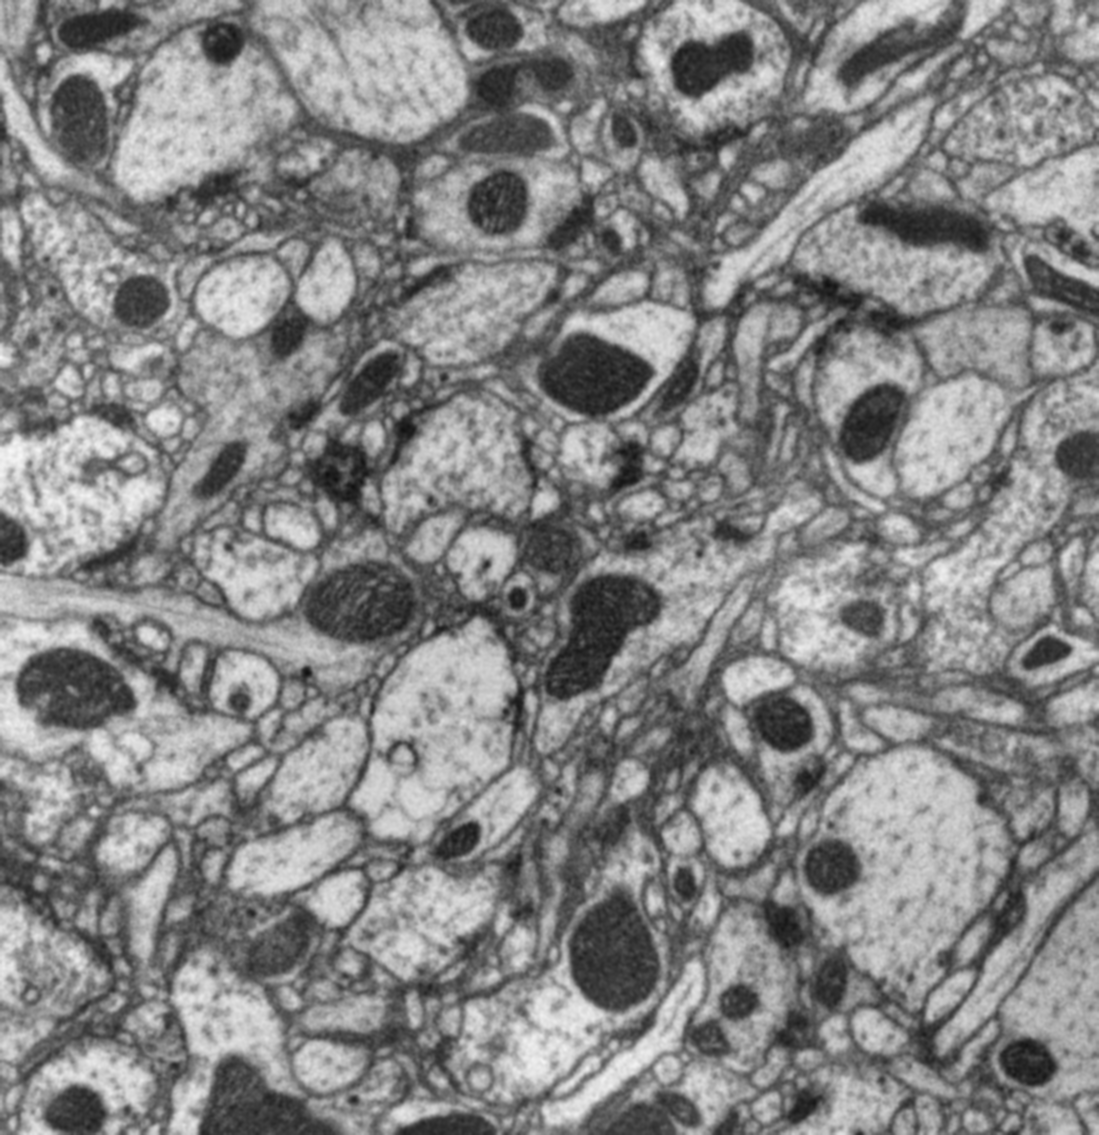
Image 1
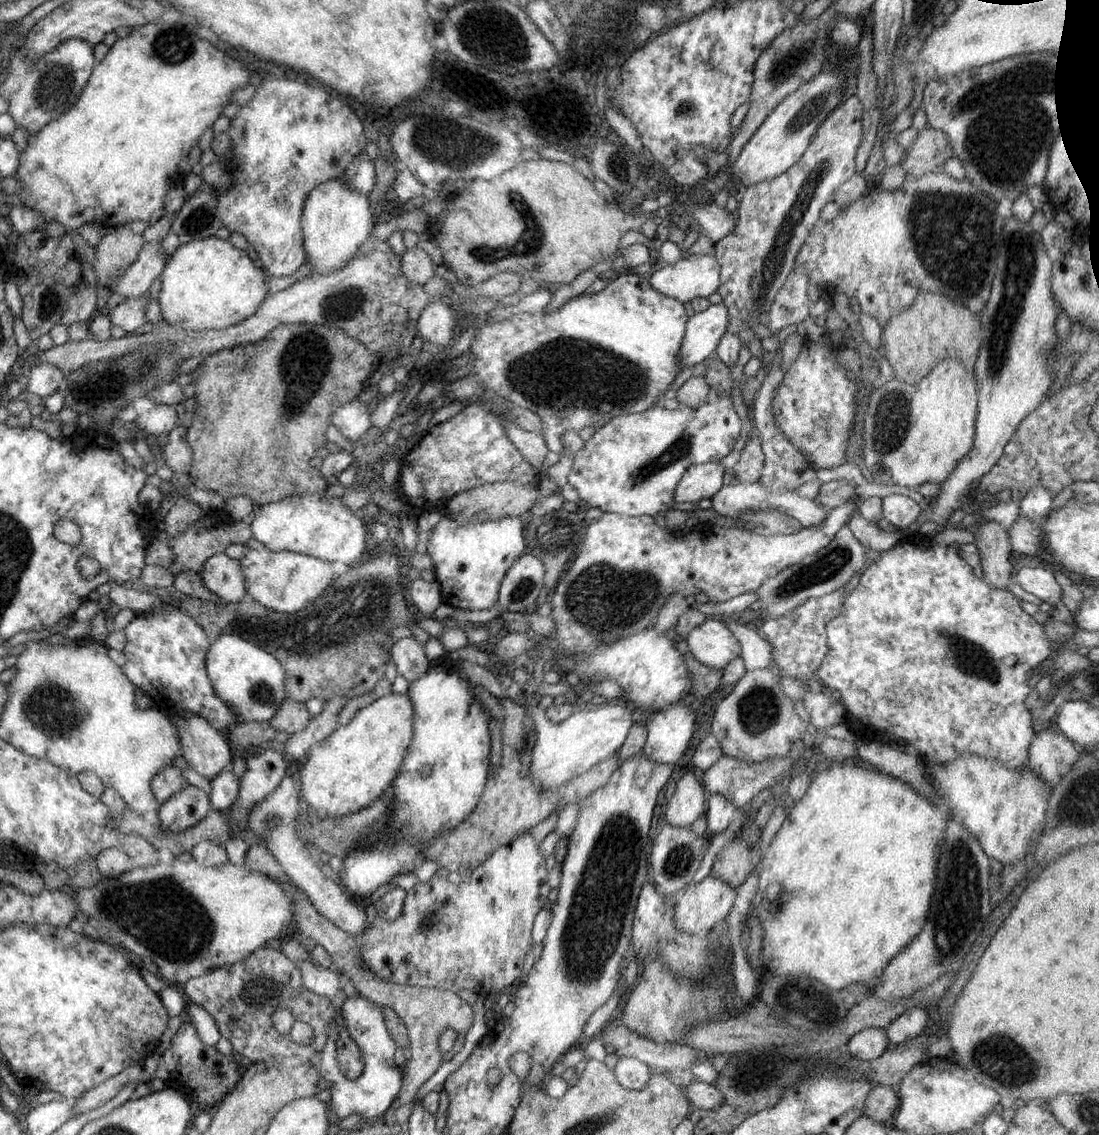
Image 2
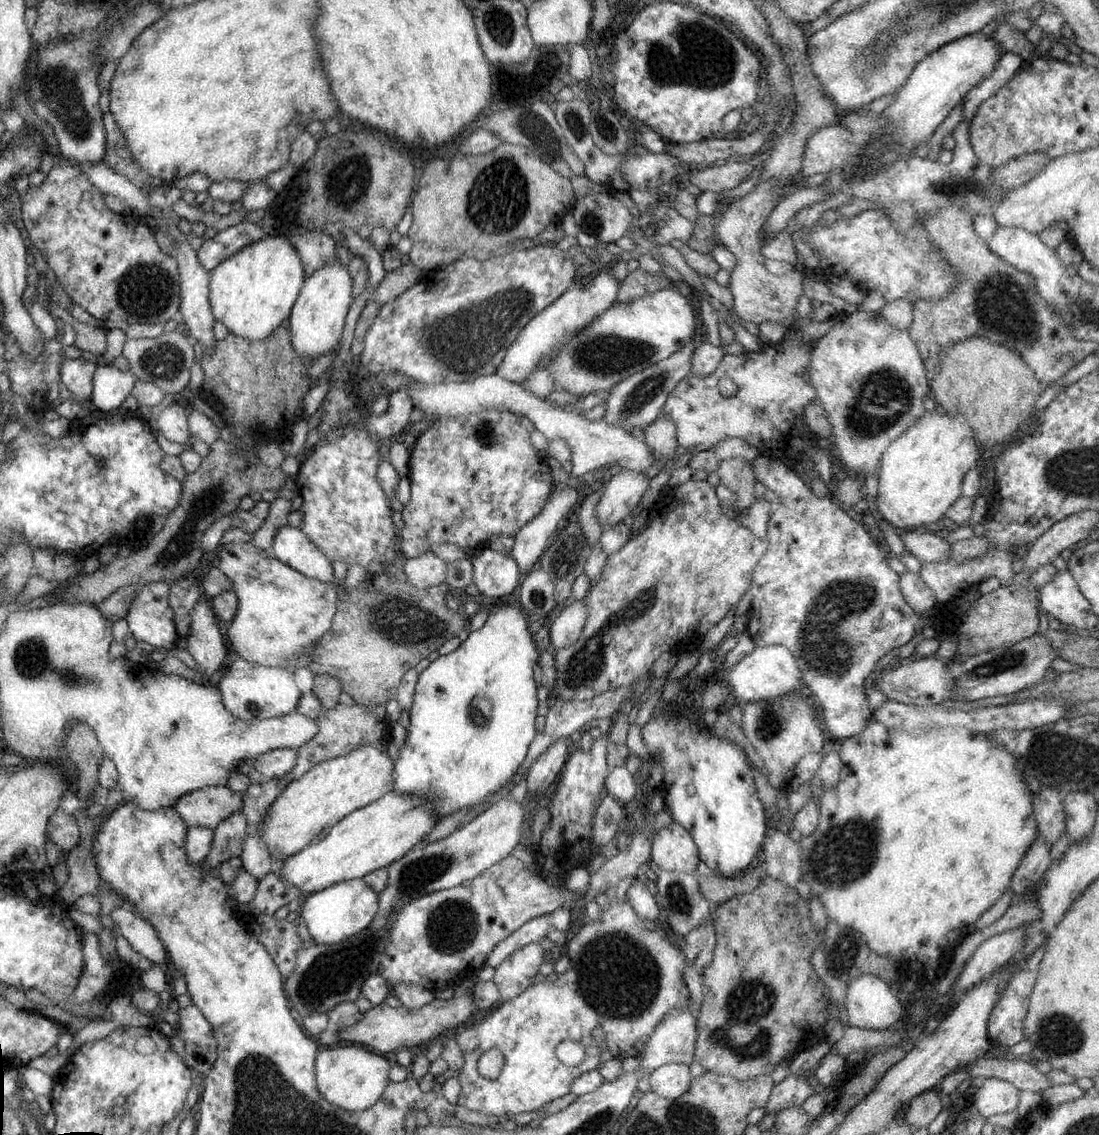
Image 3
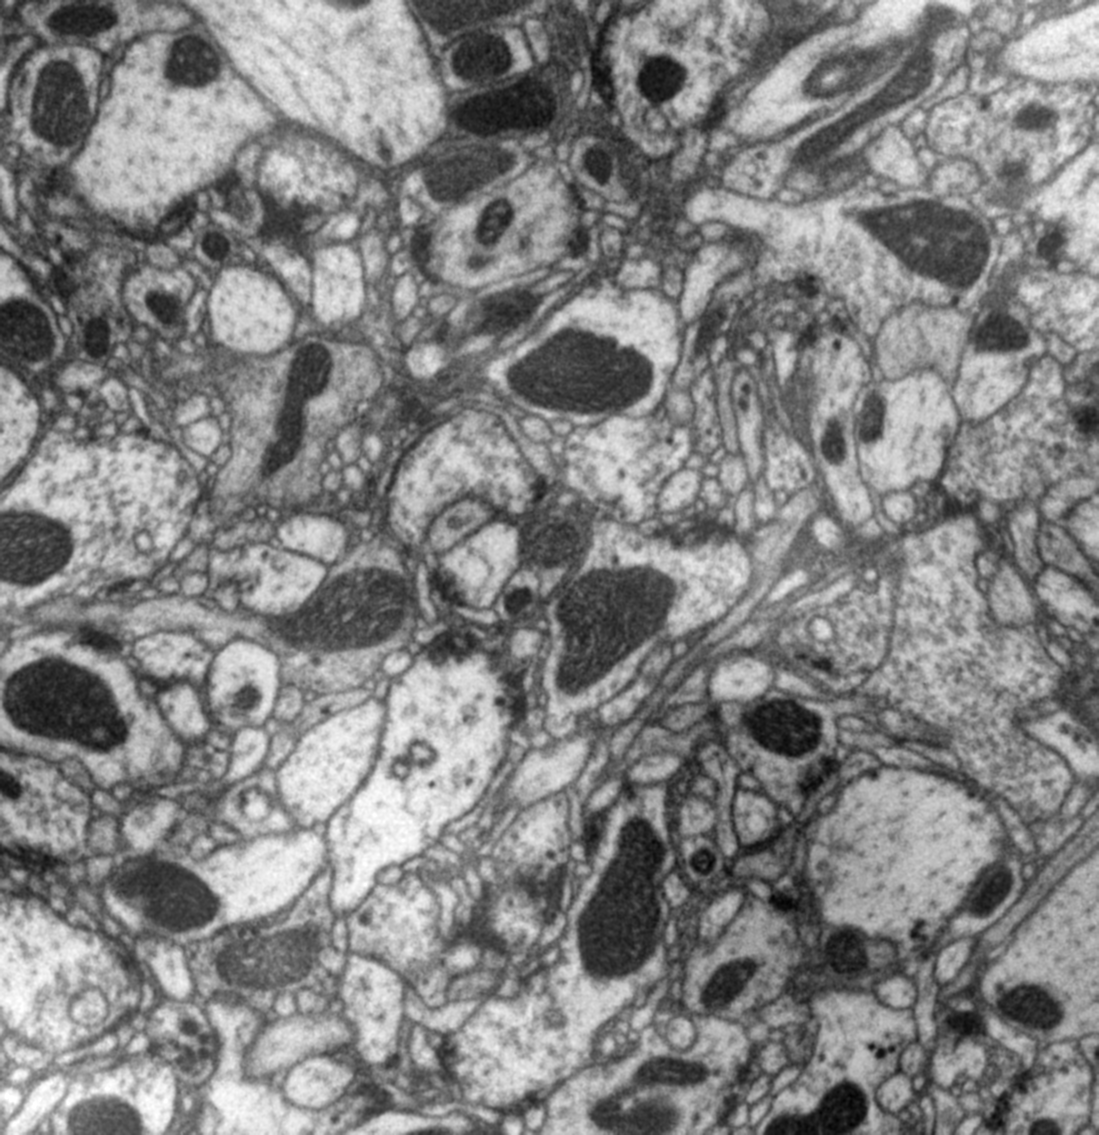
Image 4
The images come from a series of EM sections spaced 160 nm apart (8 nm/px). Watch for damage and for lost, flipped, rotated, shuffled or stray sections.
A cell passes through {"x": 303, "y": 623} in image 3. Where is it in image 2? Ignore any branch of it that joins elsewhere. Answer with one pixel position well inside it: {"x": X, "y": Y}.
{"x": 282, "y": 582}

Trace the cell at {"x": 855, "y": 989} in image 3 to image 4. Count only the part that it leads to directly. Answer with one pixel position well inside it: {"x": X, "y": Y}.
{"x": 896, "y": 991}

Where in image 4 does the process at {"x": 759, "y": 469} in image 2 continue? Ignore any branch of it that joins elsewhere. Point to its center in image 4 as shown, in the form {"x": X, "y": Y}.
{"x": 733, "y": 476}

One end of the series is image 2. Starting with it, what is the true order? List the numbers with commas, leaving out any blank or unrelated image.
2, 4, 1, 3

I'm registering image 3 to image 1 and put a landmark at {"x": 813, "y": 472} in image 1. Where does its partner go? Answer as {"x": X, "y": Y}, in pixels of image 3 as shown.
{"x": 809, "y": 459}

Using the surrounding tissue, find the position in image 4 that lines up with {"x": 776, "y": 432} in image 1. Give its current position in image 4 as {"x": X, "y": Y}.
{"x": 767, "y": 426}

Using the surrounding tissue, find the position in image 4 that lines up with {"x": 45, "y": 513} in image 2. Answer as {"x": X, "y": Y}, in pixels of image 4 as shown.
{"x": 93, "y": 518}

